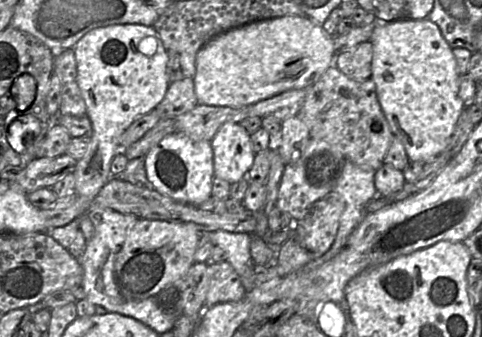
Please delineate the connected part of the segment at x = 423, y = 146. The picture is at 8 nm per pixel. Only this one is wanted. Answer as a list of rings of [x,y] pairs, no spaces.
[[[428,18],[377,22],[369,41],[373,48],[371,79],[391,132],[401,141],[410,160],[424,163],[435,160],[448,146],[458,119],[465,110],[459,96],[460,75],[452,48],[438,25]]]

